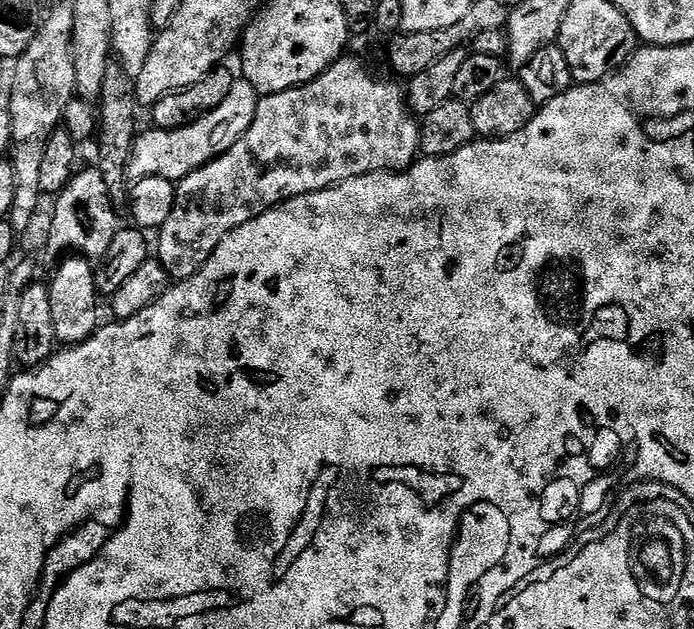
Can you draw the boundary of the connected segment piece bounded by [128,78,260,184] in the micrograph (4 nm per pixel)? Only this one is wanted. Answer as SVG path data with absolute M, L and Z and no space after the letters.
M238 78L231 86L228 96L217 108L188 125L174 130L150 128L146 133L143 131L132 146L128 178L135 182L146 177L160 176L172 183L179 183L196 169L211 163L234 142L240 140L254 120L259 101L260 94L250 86L248 80Z

